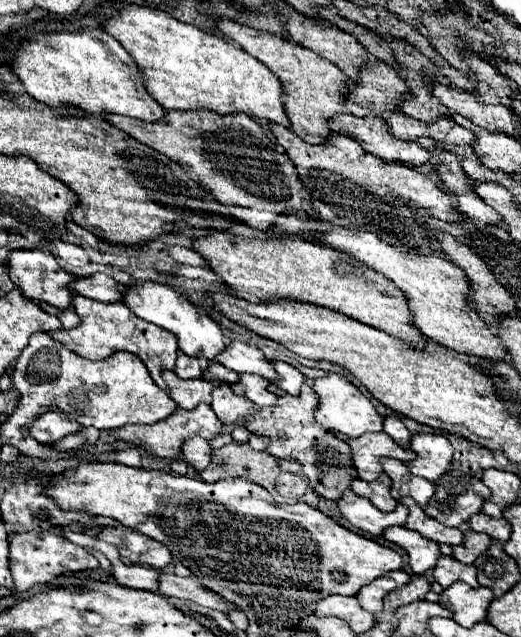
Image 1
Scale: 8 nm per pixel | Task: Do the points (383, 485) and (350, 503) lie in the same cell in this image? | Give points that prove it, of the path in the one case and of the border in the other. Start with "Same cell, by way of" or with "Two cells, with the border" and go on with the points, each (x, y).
Two cells, with the border (350, 489), (356, 495), (371, 501), (380, 511), (393, 511), (399, 503)

